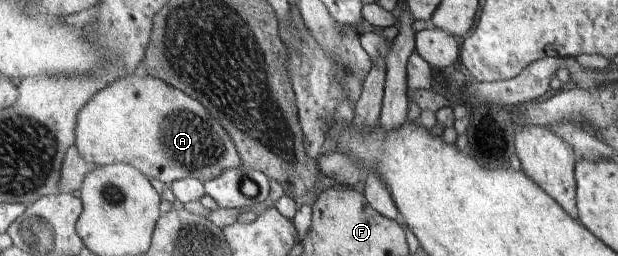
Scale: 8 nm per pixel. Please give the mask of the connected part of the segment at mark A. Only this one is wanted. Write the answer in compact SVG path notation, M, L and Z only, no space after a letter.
M130 74L101 88L78 113L76 134L75 145L84 160L92 166L100 168L126 163L140 169L150 180L160 180L167 186L190 177L198 178L205 183L218 178L225 170L243 165L233 138L230 138L230 134L222 128L222 124L216 118L208 116L208 110L204 110L202 104L154 76Z

